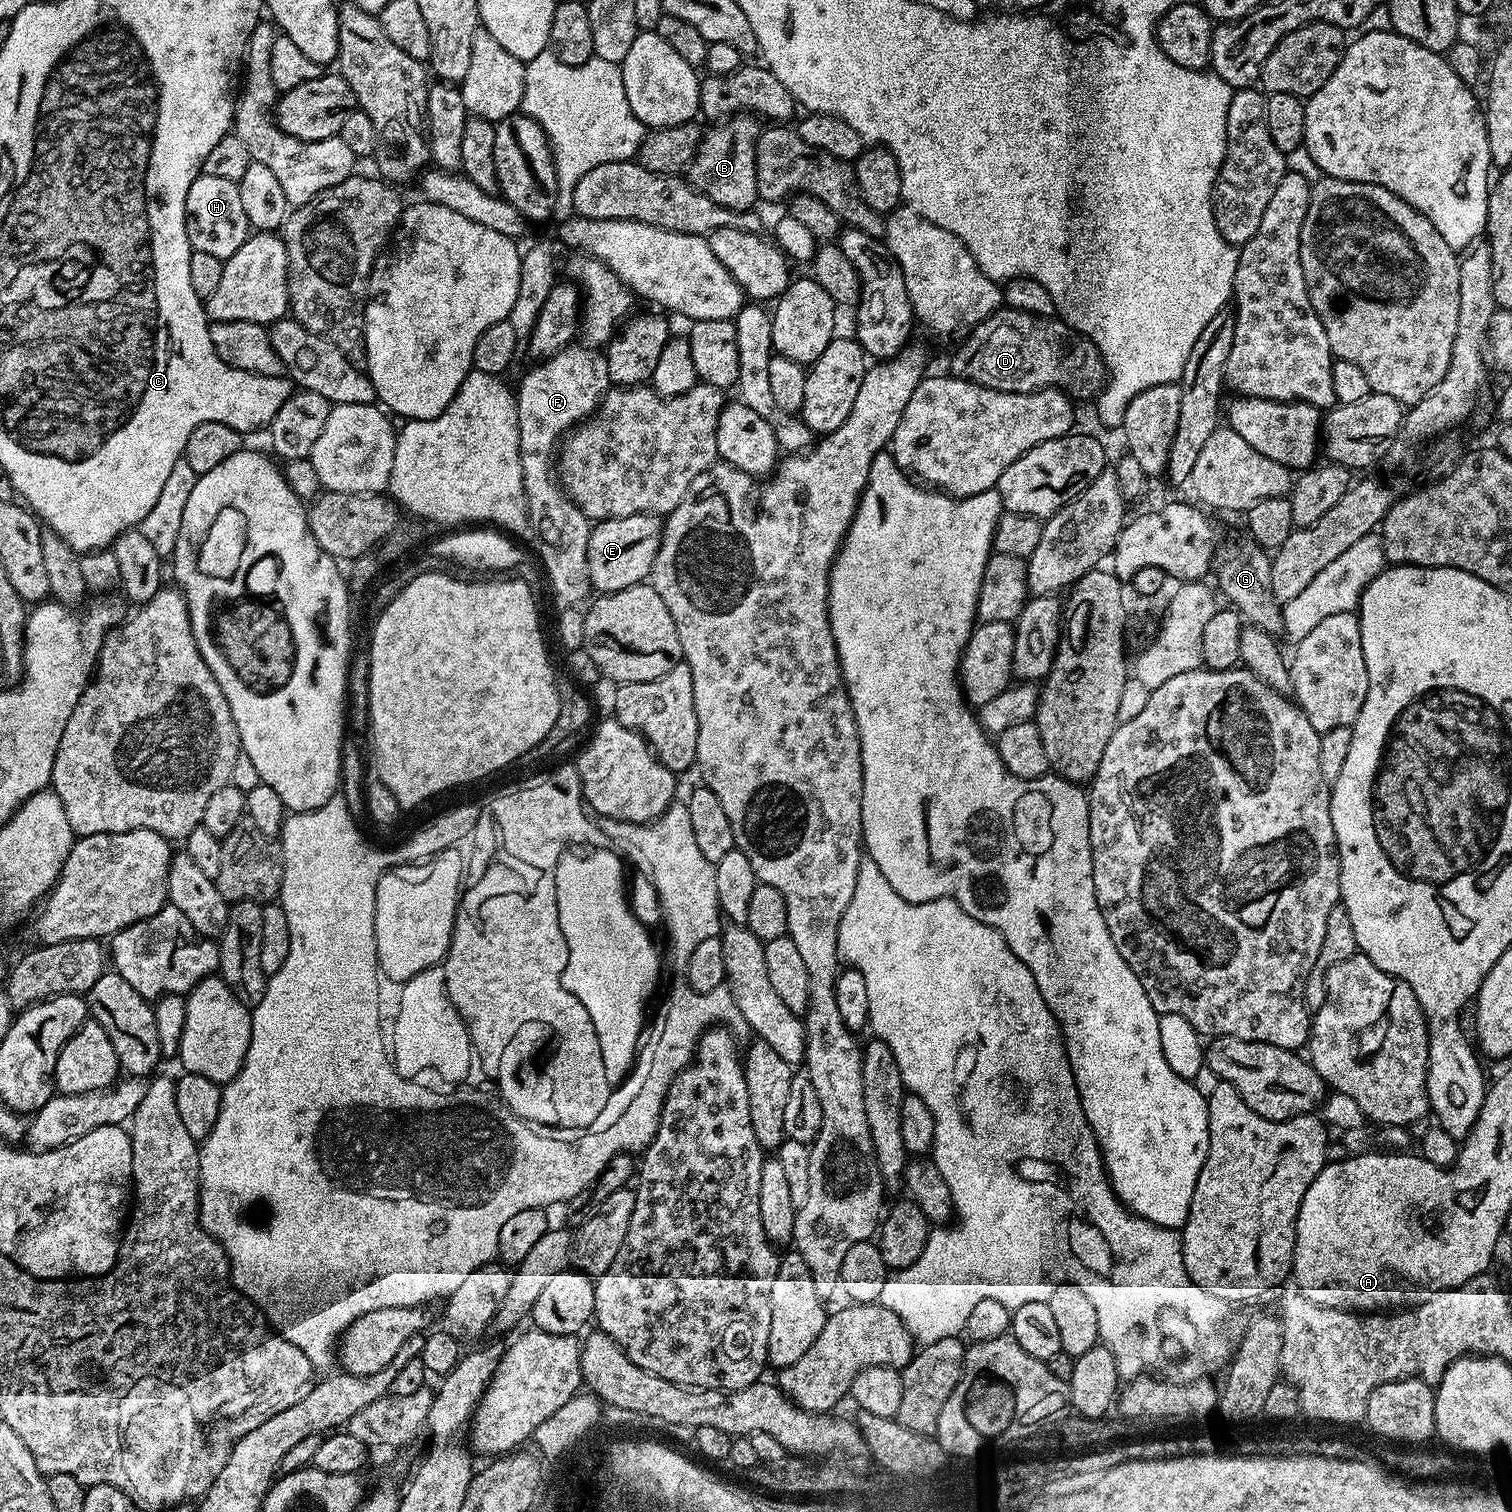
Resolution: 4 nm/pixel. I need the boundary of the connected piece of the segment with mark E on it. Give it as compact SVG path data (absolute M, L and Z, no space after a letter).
M648 512L630 514L630 518L614 518L593 523L586 550L589 585L597 593L603 594L645 583L652 575L663 529L661 517L651 516Z

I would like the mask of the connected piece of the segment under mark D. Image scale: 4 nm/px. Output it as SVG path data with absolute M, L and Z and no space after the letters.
M1001 306L994 314L990 314L980 324L972 327L972 331L959 341L956 353L952 356L951 375L981 384L1003 392L1037 392L1039 388L1059 388L1068 393L1073 401L1091 401L1100 395L1106 383L1104 358L1100 351L1081 332L1076 332L1059 318L1035 316L1022 310L1014 310Z

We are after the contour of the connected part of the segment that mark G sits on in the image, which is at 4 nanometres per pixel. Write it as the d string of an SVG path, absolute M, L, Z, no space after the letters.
M1243 538L1228 549L1223 549L1214 568L1215 587L1219 595L1225 596L1227 603L1240 613L1247 623L1266 630L1266 634L1279 637L1284 631L1284 609L1274 598L1272 585L1272 556L1262 545L1250 538Z

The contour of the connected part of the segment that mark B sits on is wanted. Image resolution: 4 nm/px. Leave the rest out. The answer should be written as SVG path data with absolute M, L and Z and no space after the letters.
M737 114L712 126L700 138L694 158L688 163L686 179L706 198L718 202L735 212L747 212L757 203L756 194L756 139L760 137L762 124L755 115Z

